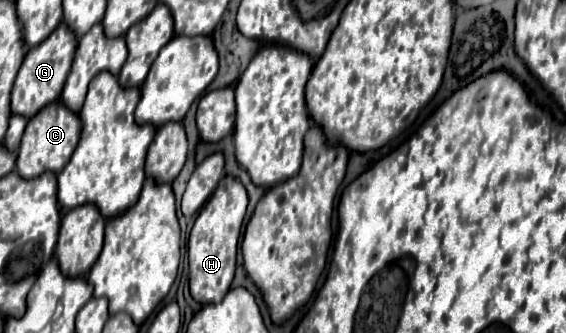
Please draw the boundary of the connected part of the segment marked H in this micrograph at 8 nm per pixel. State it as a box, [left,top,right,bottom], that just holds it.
[187,175,247,303]

